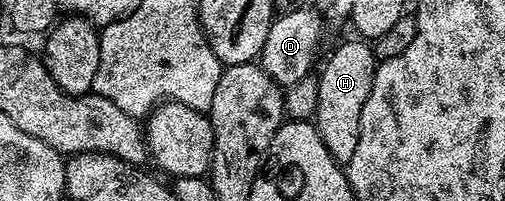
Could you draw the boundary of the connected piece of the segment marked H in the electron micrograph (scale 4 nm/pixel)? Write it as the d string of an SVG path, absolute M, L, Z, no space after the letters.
M352 37L349 43L336 47L332 56L323 63L318 71L318 105L314 122L326 149L341 165L346 165L350 157L354 157L354 149L358 145L358 133L362 121L362 105L366 105L366 97L370 97L370 89L374 85L374 73L378 66L376 52L367 42Z

